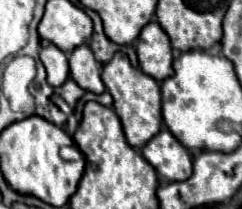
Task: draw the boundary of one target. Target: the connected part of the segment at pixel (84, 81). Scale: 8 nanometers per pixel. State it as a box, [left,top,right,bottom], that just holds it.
[70,44,106,94]

